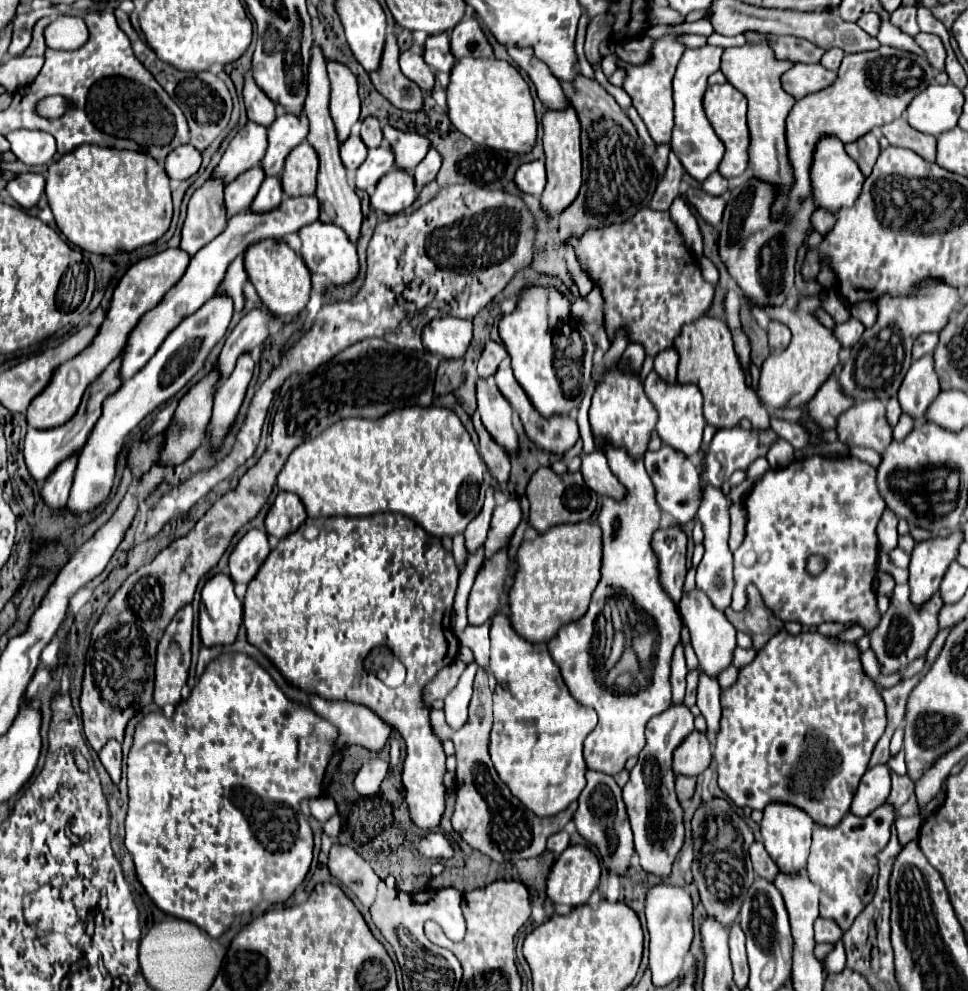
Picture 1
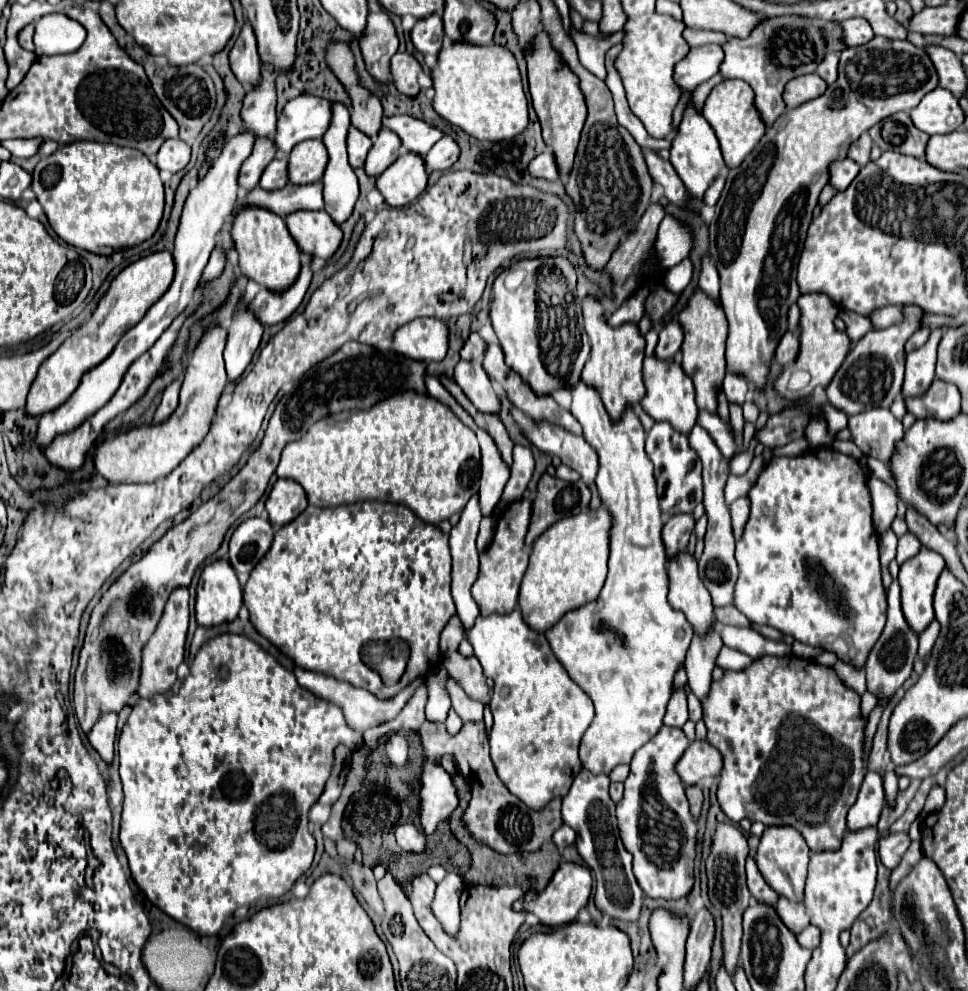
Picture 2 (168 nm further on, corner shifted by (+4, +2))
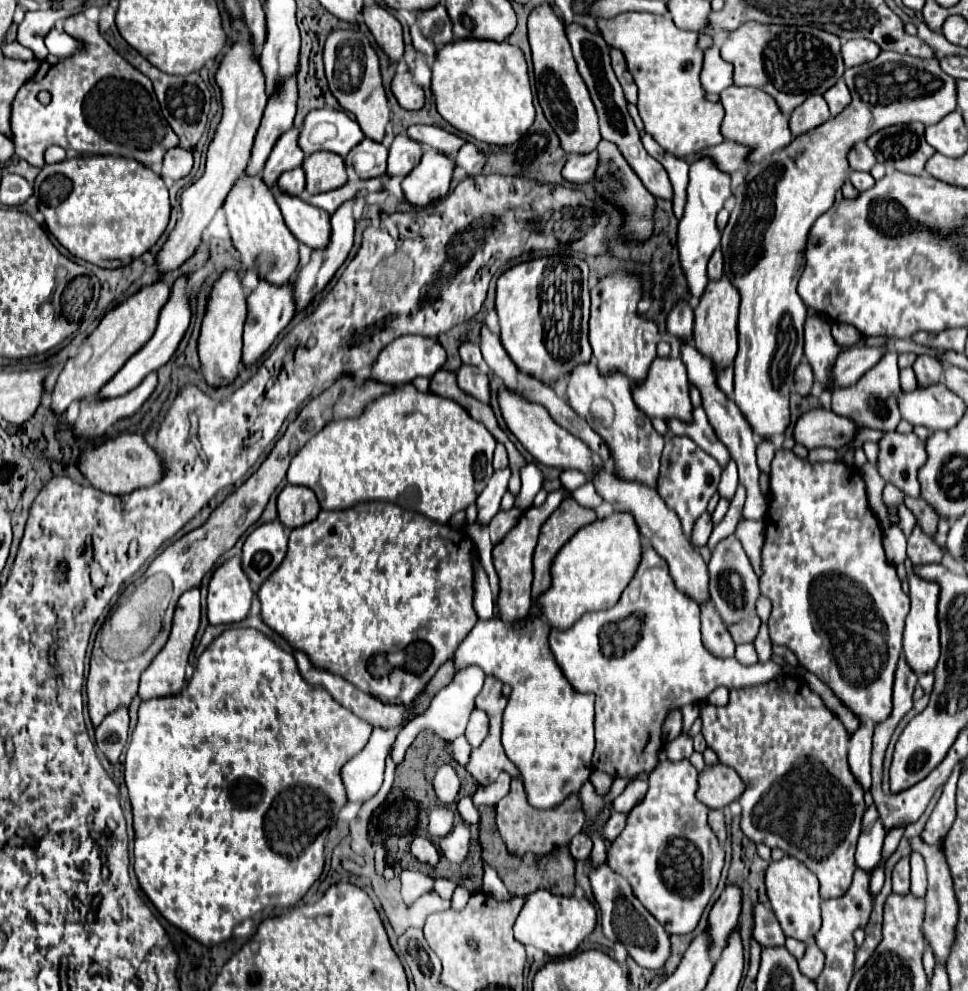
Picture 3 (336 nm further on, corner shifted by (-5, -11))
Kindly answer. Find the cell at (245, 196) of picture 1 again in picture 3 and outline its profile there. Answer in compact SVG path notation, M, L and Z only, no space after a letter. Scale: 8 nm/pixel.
M289 129L287 133L283 133L277 139L277 143L275 143L267 163L265 163L265 169L261 173L261 177L263 177L263 181L265 181L265 185L269 189L273 189L273 185L277 183L277 177L281 173L285 173L285 171L289 171L293 167L299 167L303 163L305 155L297 147L297 135L299 135L297 129Z

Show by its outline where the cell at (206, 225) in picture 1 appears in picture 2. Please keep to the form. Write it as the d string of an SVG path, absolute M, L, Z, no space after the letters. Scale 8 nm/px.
M242 130L236 136L232 136L226 146L224 152L216 158L216 164L212 164L212 168L208 170L208 176L204 176L204 180L200 180L196 184L196 188L190 190L190 196L186 200L184 212L182 212L182 220L180 220L180 228L176 234L176 244L174 244L174 280L170 284L170 288L166 290L166 294L154 302L146 316L132 326L116 344L116 348L112 350L112 354L98 364L96 368L92 368L90 372L86 372L82 376L80 386L74 390L74 394L56 410L40 416L40 424L38 424L38 436L36 442L46 448L48 440L52 440L52 436L58 436L60 432L70 432L70 428L76 428L80 422L84 422L88 416L92 416L96 410L100 410L118 390L126 370L130 368L130 364L140 358L146 350L152 348L152 344L170 328L170 324L174 322L176 316L180 316L186 306L190 304L190 300L196 294L196 288L200 284L202 272L208 264L210 252L214 250L214 238L220 232L224 218L228 214L232 214L236 200L238 200L238 172L242 162L252 154L256 136L250 130Z

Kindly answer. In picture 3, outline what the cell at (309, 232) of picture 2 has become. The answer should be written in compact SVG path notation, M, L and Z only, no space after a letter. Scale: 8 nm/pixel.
M279 191L275 193L275 199L283 213L285 225L295 235L295 239L311 249L323 249L329 243L331 223L323 209L317 209L299 197L291 197Z

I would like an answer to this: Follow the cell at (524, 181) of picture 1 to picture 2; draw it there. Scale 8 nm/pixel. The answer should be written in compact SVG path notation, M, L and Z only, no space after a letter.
M548 148L540 156L536 156L536 160L532 160L528 170L532 172L532 176L538 176L538 178L548 178L548 180L558 180L560 178L560 172L558 172L556 160L554 160L552 148Z

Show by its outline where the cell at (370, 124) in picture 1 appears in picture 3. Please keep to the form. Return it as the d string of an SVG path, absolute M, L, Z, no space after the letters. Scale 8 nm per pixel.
M353 29L333 31L327 37L323 59L325 59L325 75L329 81L329 89L337 97L339 105L355 115L365 137L373 141L381 141L385 137L385 127L389 123L389 105L381 85L379 57L373 51L369 39Z

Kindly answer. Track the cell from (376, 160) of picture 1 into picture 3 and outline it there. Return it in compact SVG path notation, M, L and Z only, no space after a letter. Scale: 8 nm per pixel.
M397 135L389 147L387 159L387 175L389 177L405 177L409 171L421 161L421 145L405 135Z

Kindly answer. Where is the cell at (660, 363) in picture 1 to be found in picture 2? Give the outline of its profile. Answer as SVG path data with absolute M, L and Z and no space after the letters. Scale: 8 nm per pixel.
M670 320L660 330L660 340L656 346L658 358L672 358L682 346L682 326L678 320Z

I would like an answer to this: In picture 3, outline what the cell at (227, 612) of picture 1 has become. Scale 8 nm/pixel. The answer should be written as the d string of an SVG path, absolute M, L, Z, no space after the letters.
M233 557L215 569L209 581L207 595L207 617L211 625L239 623L249 615L251 609L251 587L249 579L241 569L241 559Z

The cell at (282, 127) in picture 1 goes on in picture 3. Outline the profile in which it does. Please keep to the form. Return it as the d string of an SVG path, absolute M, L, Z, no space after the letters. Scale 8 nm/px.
M313 109L303 119L297 143L305 155L311 155L315 151L331 151L347 157L347 153L363 137L365 135L359 129L359 123L345 111Z

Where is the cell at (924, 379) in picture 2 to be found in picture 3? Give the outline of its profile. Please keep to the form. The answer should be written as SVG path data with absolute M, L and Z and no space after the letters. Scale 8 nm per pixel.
M919 355L917 361L913 363L913 371L917 377L917 387L935 385L943 377L943 365L929 355Z

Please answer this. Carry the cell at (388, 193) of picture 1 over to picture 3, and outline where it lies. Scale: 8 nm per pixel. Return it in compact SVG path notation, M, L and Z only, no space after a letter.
M425 149L421 163L403 179L403 195L413 207L425 207L435 199L441 199L449 191L451 173L455 163L451 157L433 149Z

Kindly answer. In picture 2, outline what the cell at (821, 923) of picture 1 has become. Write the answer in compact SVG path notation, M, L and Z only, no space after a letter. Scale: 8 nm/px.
M808 926L804 932L800 932L800 934L796 936L796 940L798 940L798 944L800 944L802 948L814 950L814 948L820 944L820 930L818 930L816 926Z

